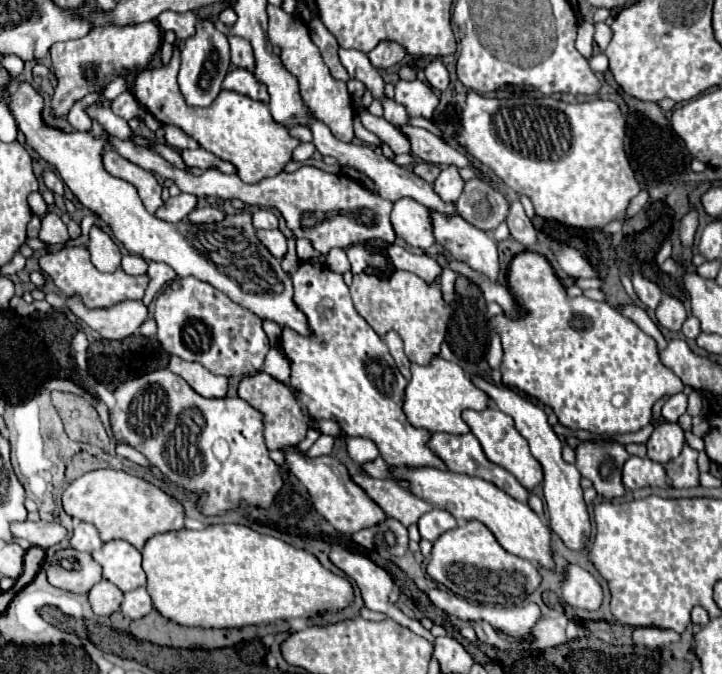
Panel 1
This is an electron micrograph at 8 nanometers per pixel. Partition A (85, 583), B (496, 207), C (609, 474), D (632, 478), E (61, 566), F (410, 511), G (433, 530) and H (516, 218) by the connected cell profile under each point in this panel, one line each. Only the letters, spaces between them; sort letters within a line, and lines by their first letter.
A E
B
C
D
F
G
H

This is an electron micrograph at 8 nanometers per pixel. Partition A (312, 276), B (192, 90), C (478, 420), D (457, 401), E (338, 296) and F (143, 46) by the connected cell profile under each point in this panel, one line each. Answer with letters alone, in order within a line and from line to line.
A E
B
C
D
F

